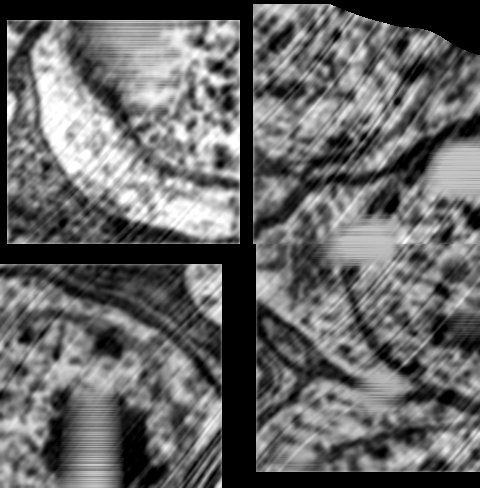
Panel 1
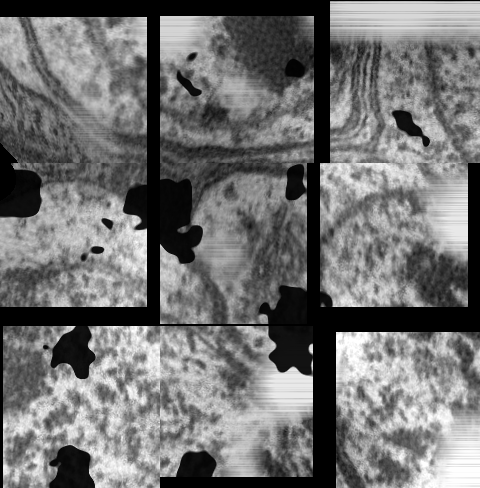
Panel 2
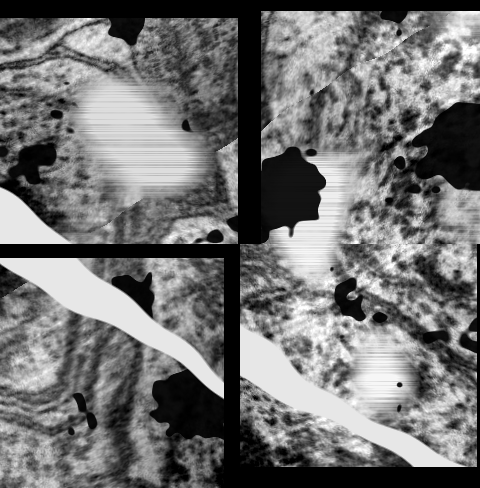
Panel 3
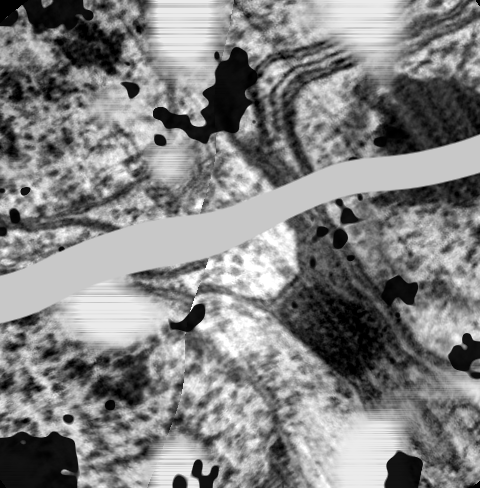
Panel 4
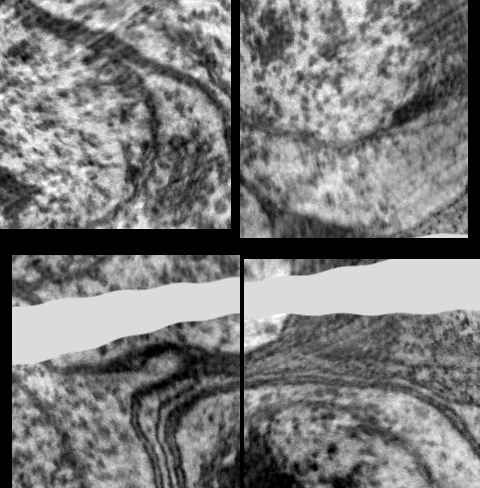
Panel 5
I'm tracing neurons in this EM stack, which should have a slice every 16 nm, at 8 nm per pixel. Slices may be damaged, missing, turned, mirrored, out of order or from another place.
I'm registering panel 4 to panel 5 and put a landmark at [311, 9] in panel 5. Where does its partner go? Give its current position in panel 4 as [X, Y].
[122, 436]

